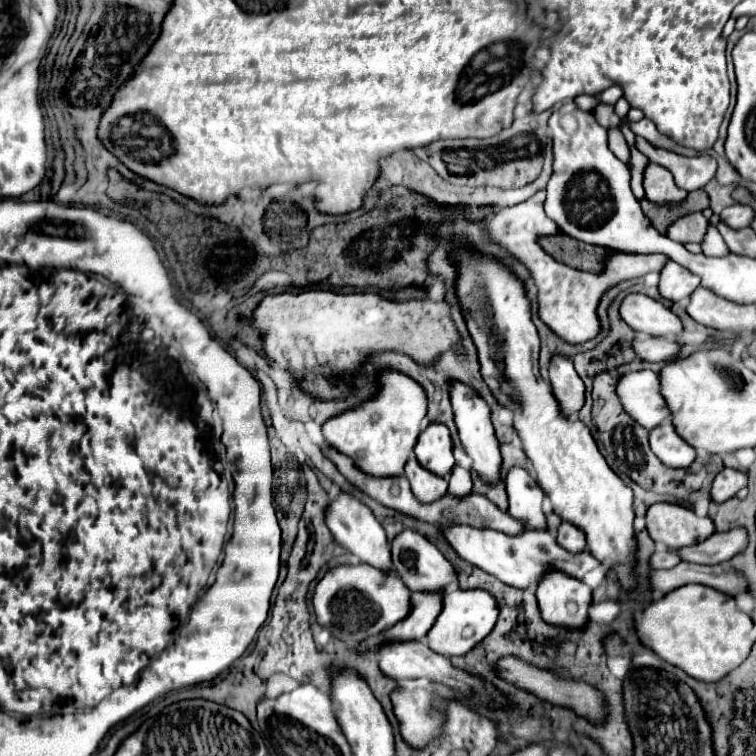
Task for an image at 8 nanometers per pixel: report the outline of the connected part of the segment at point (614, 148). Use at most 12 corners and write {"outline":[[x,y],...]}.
{"outline":[[619,128],[609,130],[609,148],[621,162],[629,160],[629,146]]}

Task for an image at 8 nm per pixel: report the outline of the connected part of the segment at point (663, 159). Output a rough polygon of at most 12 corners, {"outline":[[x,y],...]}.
{"outline":[[637,138],[637,148],[693,192],[717,172],[711,156],[685,158]]}

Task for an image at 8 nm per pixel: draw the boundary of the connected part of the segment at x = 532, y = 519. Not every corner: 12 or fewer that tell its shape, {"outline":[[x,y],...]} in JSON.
{"outline":[[509,468],[511,516],[527,528],[547,528],[545,498],[531,470]]}

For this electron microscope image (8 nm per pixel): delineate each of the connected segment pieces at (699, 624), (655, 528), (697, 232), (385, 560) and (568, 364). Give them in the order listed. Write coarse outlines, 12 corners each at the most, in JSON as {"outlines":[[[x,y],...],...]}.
{"outlines":[[[685,584],[633,620],[637,638],[699,682],[751,650],[735,598]],[[669,502],[649,506],[653,542],[671,550],[707,540],[711,518]],[[701,212],[683,216],[667,230],[675,242],[701,244],[707,218]],[[339,492],[325,508],[335,542],[383,570],[391,544],[373,512]],[[553,356],[549,382],[565,416],[585,402],[585,384],[567,356]]]}

